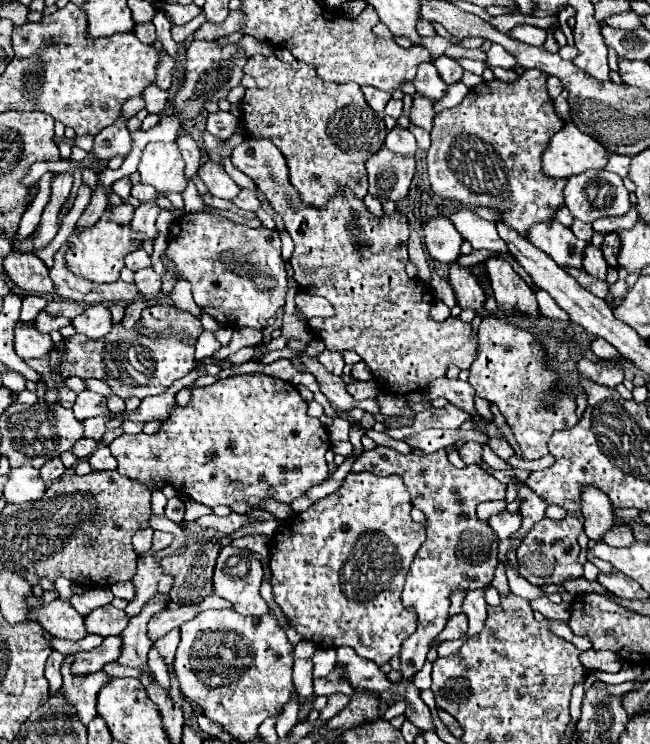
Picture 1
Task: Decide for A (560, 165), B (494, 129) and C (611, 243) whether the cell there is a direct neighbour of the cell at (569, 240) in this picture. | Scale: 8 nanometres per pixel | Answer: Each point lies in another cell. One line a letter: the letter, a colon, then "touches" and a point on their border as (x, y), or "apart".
A: apart
B: touches (536, 223)
C: apart

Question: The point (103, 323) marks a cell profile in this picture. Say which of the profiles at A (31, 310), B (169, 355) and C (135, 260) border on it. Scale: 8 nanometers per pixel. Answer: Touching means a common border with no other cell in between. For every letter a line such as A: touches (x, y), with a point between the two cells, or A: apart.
A: apart
B: touches (97, 338)
C: apart

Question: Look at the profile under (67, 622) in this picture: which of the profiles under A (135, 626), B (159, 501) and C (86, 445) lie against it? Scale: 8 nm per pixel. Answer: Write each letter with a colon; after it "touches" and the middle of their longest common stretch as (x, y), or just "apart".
A: apart
B: apart
C: apart

